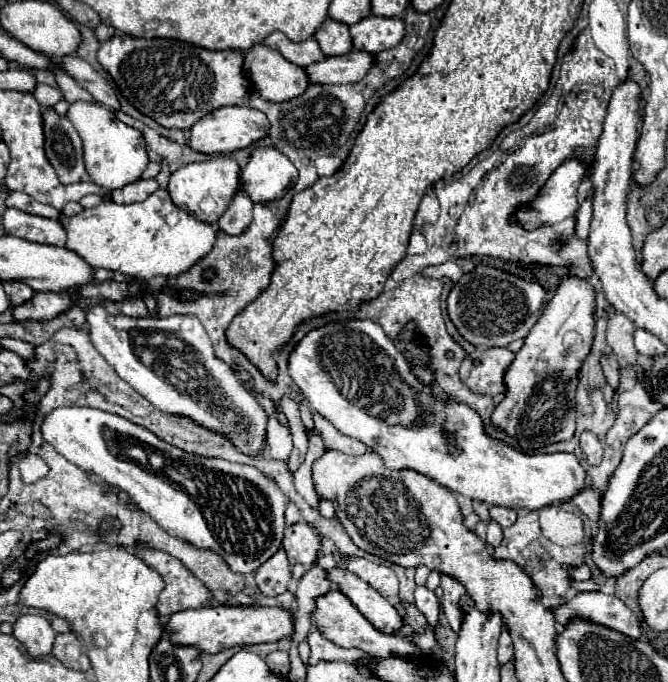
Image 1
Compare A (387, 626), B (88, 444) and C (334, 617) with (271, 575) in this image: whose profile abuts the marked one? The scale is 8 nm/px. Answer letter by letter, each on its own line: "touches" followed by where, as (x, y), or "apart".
A: apart
B: touches (266, 560)
C: apart

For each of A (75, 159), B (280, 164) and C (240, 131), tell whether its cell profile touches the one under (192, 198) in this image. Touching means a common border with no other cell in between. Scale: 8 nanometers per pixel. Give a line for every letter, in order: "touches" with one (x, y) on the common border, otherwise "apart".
A: apart
B: touches (240, 179)
C: touches (219, 155)

